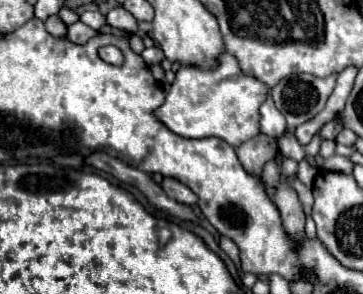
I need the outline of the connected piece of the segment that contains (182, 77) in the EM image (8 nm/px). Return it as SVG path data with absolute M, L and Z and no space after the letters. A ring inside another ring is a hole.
M222 52L218 56L218 66L214 70L180 66L180 70L176 72L176 80L170 92L166 94L166 102L156 110L156 116L178 136L218 136L236 148L242 142L260 134L258 108L262 106L262 100L266 100L266 84L254 80L254 76L246 76L238 68L238 60L234 60L230 52Z

